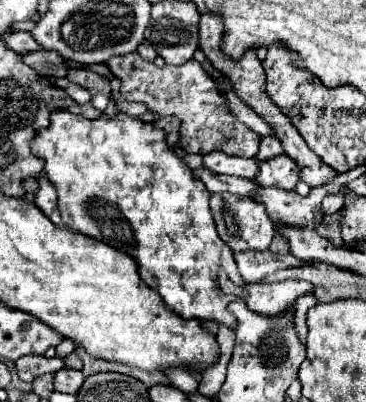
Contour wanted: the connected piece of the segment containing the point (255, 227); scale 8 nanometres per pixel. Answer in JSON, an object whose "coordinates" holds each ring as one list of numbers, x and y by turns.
{"coordinates":[[212,194,210,208,214,214,216,230,220,238,232,248,232,252,268,250,276,230,274,230,274,222,268,218,262,204,254,202,252,198,238,198,238,194]]}

